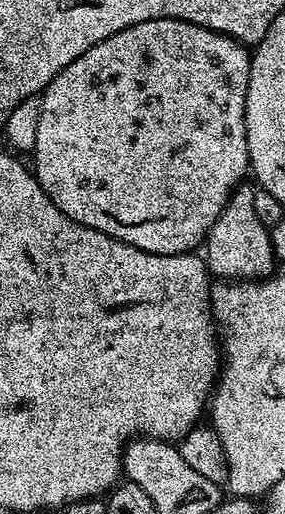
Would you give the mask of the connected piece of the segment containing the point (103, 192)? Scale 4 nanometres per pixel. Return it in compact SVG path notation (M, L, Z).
M150 19L149 21L141 21L129 29L121 29L121 33L113 33L113 37L105 37L105 41L93 45L93 49L81 53L81 57L77 57L77 61L65 65L65 69L61 69L61 73L57 73L53 77L51 84L41 92L41 121L37 121L37 141L35 142L33 152L33 158L35 158L35 167L33 163L35 180L39 183L40 189L53 201L53 205L57 205L57 209L61 209L61 213L65 213L70 219L77 221L81 225L97 229L109 237L120 239L137 249L148 251L149 253L157 253L158 255L181 255L194 252L196 250L195 246L198 243L200 246L206 240L209 229L217 221L221 209L225 209L225 205L235 191L235 188L244 182L251 165L249 161L249 149L247 148L247 138L245 137L245 93L249 89L250 68L251 51L244 44L238 43L237 40L231 38L229 35L222 35L220 31L205 29L201 25L186 23L183 19Z

